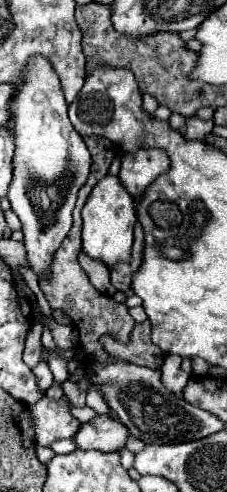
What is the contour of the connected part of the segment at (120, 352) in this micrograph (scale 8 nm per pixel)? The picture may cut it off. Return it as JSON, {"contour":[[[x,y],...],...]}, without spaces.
{"contour":[[[148,321],[134,325],[132,339],[133,341],[123,344],[104,335],[99,341],[110,356],[132,361],[137,365],[148,365],[148,367],[160,367],[164,363],[162,351],[158,351],[158,347],[154,347],[154,343],[150,341],[150,323]]]}

